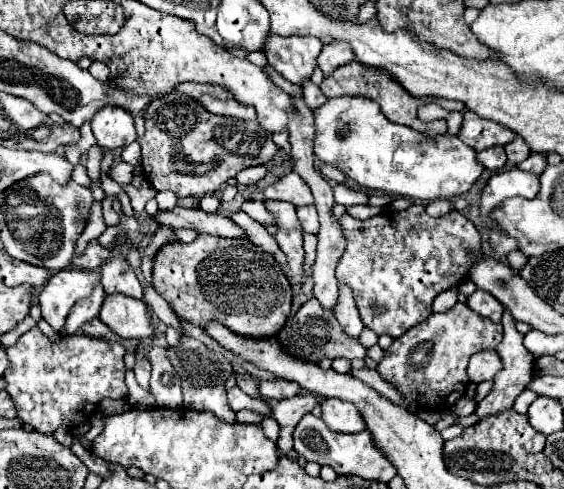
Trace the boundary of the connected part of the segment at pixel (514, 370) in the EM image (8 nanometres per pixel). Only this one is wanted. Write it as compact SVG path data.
M509 311L503 313L501 323L503 323L505 335L503 335L503 341L501 341L499 347L497 347L497 353L499 353L499 357L503 359L503 371L499 371L499 375L495 375L495 379L493 379L493 389L489 391L489 395L487 395L483 401L477 403L475 415L477 415L479 419L489 417L489 415L497 415L497 413L501 413L501 411L511 409L513 403L515 403L515 399L517 399L517 395L527 387L527 383L529 383L531 377L533 377L533 363L535 363L535 357L533 357L533 353L529 353L529 351L525 349L525 345L523 345L523 335L517 331L515 319L511 317Z

